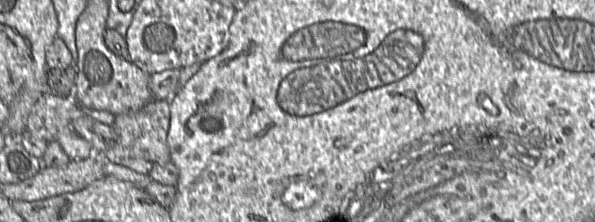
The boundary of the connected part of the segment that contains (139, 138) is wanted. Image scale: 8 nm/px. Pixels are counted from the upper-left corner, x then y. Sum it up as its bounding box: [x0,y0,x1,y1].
[103,99,171,174]

